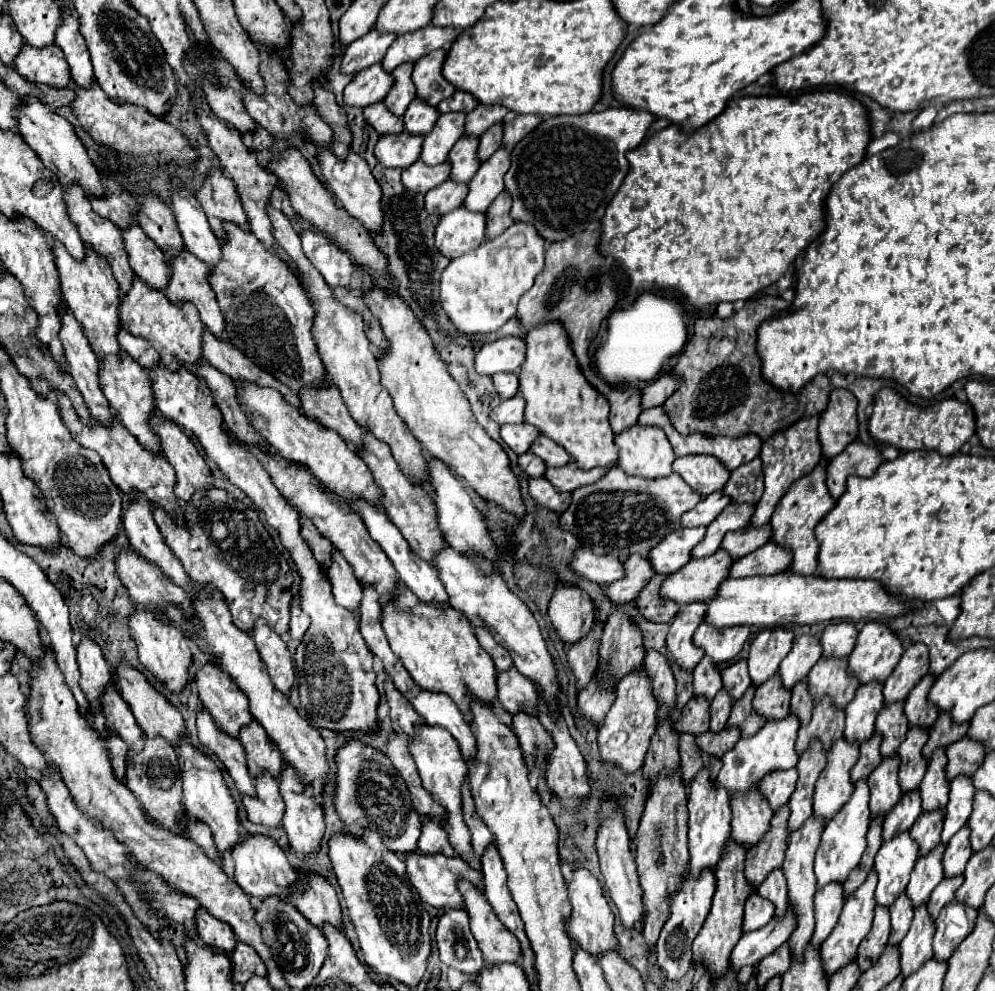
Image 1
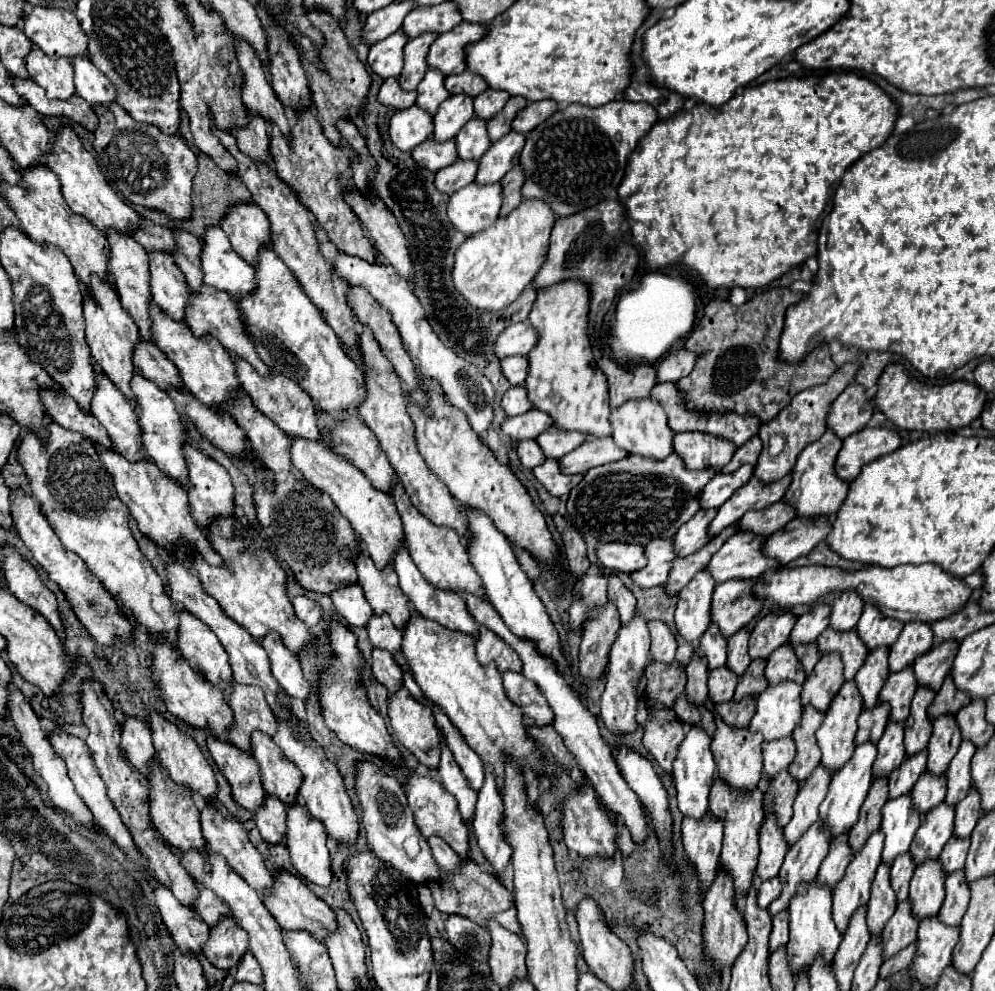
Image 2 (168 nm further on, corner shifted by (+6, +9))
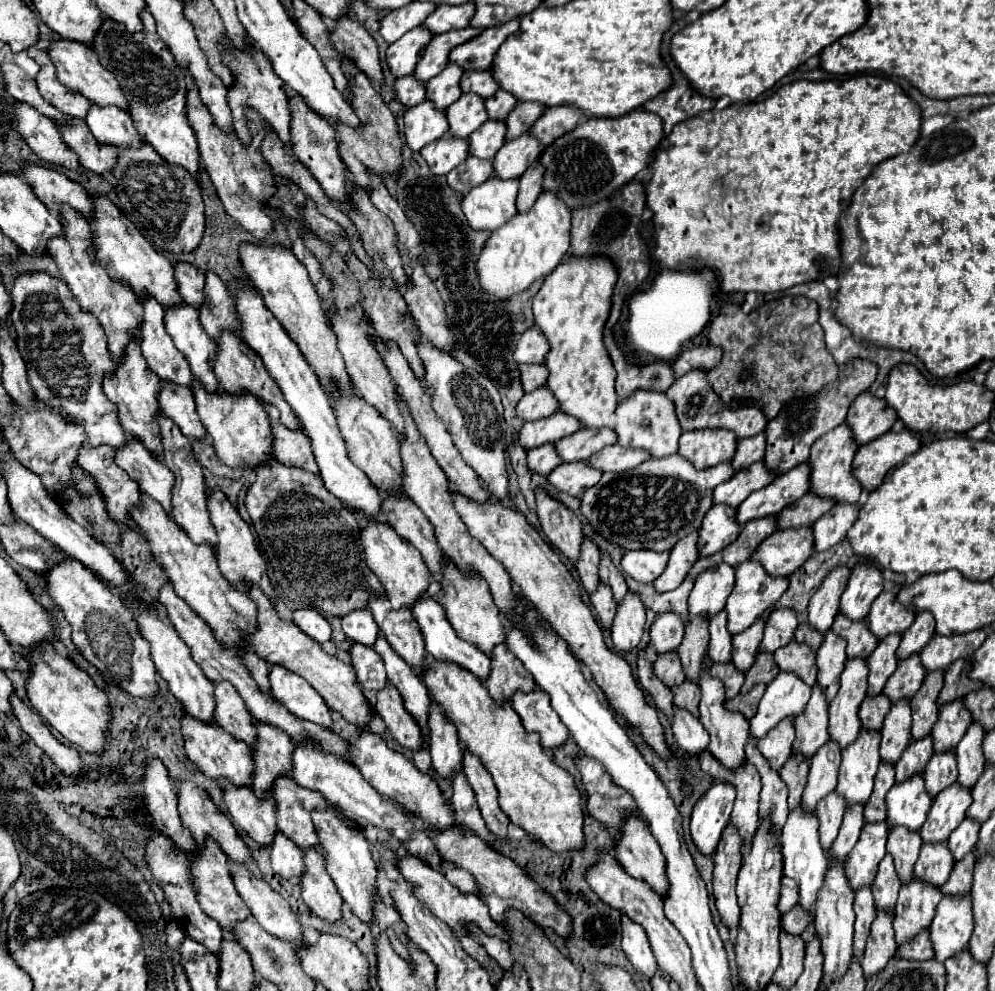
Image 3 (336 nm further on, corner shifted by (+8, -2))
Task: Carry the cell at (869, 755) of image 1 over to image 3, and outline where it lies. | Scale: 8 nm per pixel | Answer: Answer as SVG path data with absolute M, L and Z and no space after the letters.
M876 695L876 697L866 697L860 705L860 723L862 729L866 731L880 731L884 717L888 715L892 703L886 699L886 695Z

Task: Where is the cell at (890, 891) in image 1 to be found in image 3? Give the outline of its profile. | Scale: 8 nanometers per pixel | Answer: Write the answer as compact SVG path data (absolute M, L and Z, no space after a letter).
M914 775L900 785L894 785L886 795L886 825L906 827L908 831L918 831L932 807L932 797L924 787L922 775Z

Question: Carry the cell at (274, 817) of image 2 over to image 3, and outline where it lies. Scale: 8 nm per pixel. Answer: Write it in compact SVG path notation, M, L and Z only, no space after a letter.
M282 831L274 835L274 841L268 845L268 853L274 873L282 875L284 879L292 879L292 877L300 879L300 875L306 869L302 861L302 851Z

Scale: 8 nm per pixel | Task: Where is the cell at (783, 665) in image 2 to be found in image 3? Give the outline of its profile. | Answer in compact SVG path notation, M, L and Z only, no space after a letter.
M788 643L786 647L780 647L774 653L774 661L780 667L780 671L798 675L806 685L816 683L816 665L814 665L816 653L806 643Z

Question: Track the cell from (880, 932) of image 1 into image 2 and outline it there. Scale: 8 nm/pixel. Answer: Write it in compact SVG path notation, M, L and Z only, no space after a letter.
M880 864L874 884L872 896L868 900L868 930L870 934L880 934L886 920L894 914L896 908L896 894L890 884L890 864Z

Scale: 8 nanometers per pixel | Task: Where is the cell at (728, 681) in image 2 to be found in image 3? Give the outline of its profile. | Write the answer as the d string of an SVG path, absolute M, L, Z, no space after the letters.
M720 663L710 667L710 675L720 679L726 689L726 699L732 699L738 695L740 687L744 685L744 673L740 673L732 663Z

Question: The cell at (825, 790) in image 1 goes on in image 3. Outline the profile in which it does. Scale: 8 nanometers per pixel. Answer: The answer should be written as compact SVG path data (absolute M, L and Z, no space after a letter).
M848 659L842 673L840 691L830 703L830 739L842 747L848 747L860 733L858 707L866 697L868 687L866 661Z

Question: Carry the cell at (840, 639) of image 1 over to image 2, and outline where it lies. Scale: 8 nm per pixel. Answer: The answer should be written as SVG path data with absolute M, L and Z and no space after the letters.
M854 588L838 594L838 598L832 604L830 626L840 632L856 628L856 624L862 616L862 608L864 608L864 600L862 600L862 596L858 596L858 592L854 592Z

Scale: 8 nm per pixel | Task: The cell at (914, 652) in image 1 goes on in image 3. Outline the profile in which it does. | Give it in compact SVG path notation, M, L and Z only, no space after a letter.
M924 611L924 613L916 615L912 627L902 635L900 647L896 651L898 661L904 661L910 655L922 651L932 637L934 637L934 619L932 619L932 615L928 615L928 611Z

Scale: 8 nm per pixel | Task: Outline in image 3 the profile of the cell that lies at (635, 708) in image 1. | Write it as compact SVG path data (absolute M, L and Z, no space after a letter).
M630 593L618 605L614 625L612 625L612 641L620 653L630 653L638 647L646 625L646 611L640 603L638 595Z

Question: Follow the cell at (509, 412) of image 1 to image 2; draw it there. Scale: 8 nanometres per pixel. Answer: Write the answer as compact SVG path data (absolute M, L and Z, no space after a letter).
M512 386L502 398L502 408L506 410L506 414L518 416L518 414L528 412L532 408L532 402L526 396L528 396L528 392L524 386Z

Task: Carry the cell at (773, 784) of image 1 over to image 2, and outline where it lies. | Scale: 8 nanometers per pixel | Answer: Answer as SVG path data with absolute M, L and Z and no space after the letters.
M792 736L770 740L770 742L762 742L764 772L768 776L776 776L776 772L780 772L782 768L790 766L790 762L794 760L794 752L796 752L796 746L794 746Z

